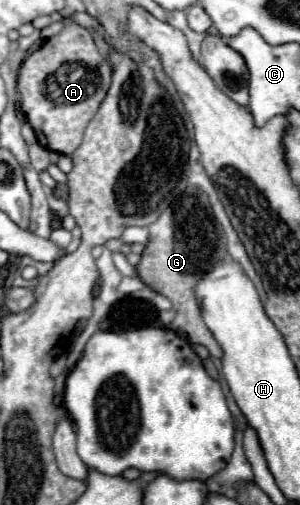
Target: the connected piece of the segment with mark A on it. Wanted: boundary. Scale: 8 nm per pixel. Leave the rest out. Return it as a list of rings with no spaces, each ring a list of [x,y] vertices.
[[[63,19],[65,27],[59,35],[47,39],[41,49],[33,51],[19,69],[17,89],[21,93],[21,109],[33,127],[39,145],[49,151],[71,155],[83,141],[83,131],[93,119],[111,85],[111,67],[99,55],[91,33]]]

